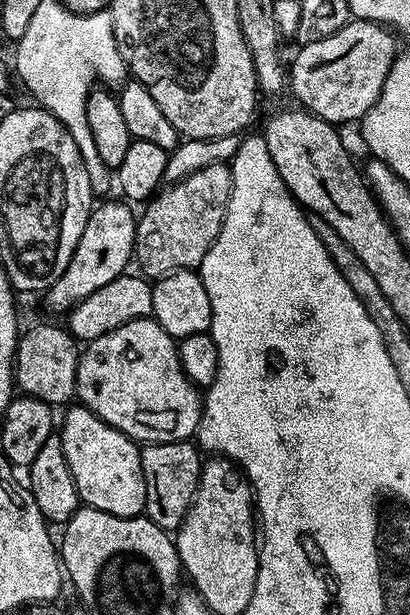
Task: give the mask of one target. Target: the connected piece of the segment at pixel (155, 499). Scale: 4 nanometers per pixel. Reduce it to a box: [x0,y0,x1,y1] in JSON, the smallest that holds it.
[140,440,202,530]

